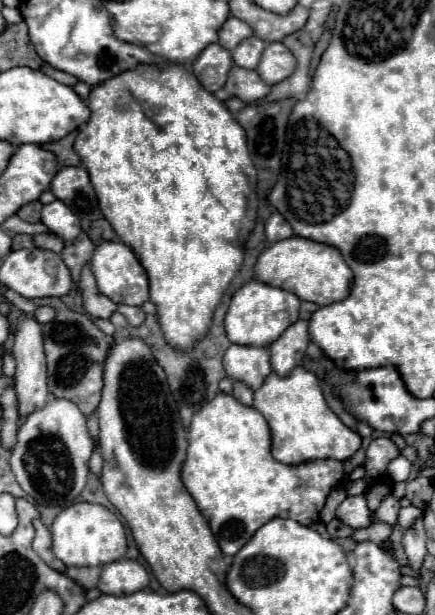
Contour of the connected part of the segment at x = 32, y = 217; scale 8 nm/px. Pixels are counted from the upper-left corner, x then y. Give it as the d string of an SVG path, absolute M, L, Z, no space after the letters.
M35 200L35 202L31 202L31 204L25 204L19 212L17 212L17 216L21 218L21 220L25 220L25 222L31 222L31 224L37 224L37 222L41 222L41 218L39 218L39 210L43 208L43 204L39 202L39 200Z

